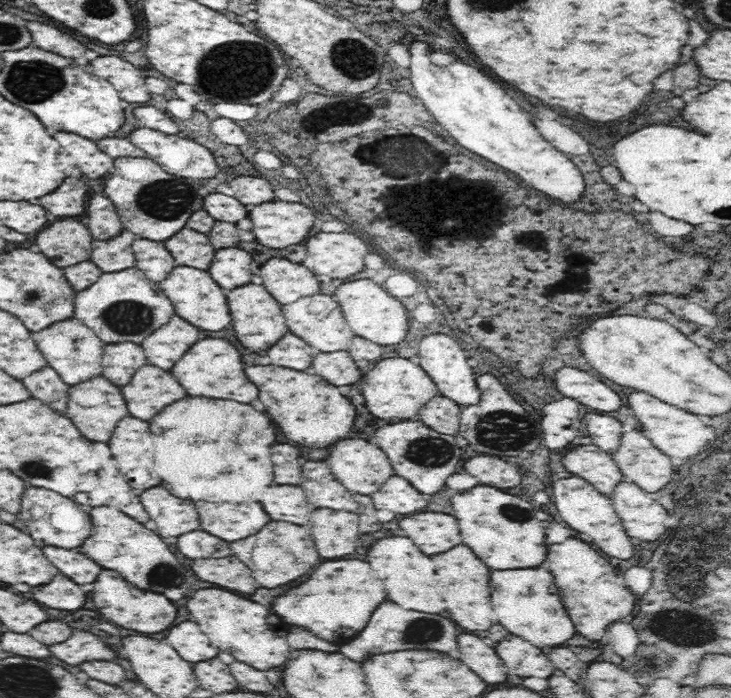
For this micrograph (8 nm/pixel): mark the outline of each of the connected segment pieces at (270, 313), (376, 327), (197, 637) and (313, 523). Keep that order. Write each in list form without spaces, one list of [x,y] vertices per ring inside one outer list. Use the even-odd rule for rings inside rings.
[[[248,284],[248,286],[242,286],[238,290],[230,290],[230,292],[226,290],[224,294],[228,298],[228,306],[230,306],[230,316],[232,316],[232,326],[234,326],[236,338],[240,340],[240,344],[244,348],[248,348],[252,352],[268,350],[282,336],[286,336],[290,332],[290,328],[288,328],[288,324],[284,320],[282,304],[266,292],[266,286]]]
[[[354,280],[354,282],[342,284],[340,288],[334,288],[334,292],[336,292],[334,300],[340,304],[342,316],[356,336],[366,338],[370,342],[376,342],[380,346],[398,344],[404,340],[404,336],[408,332],[408,324],[410,324],[408,310],[398,298],[392,298],[386,292],[384,284],[378,286],[372,280]]]
[[[190,620],[174,626],[168,632],[166,642],[174,650],[178,650],[178,654],[188,662],[202,662],[202,660],[210,660],[218,656],[218,648],[212,646],[206,634],[202,634],[200,626]]]
[[[314,510],[310,516],[310,532],[320,556],[342,558],[352,554],[358,544],[358,516],[338,510]]]

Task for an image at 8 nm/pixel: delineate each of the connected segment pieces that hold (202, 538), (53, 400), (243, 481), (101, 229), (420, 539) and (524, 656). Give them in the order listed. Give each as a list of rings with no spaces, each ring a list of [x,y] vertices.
[[[196,530],[190,534],[182,534],[178,538],[178,550],[186,556],[186,558],[224,558],[230,556],[230,548],[226,540],[220,540],[208,532]]]
[[[42,368],[34,374],[30,374],[28,378],[22,380],[24,386],[30,390],[32,398],[42,400],[44,404],[48,404],[52,410],[56,412],[66,412],[66,404],[68,404],[68,384],[64,384],[60,380],[60,376],[52,370],[52,368]]]
[[[186,396],[156,414],[150,420],[150,430],[154,434],[156,468],[162,476],[162,486],[182,500],[250,504],[258,502],[260,496],[264,496],[264,490],[272,484],[274,470],[270,446],[276,444],[276,428],[266,414],[254,410],[250,404]]]
[[[94,194],[88,202],[88,210],[84,214],[88,220],[88,230],[92,230],[94,240],[112,240],[124,230],[122,218],[114,206],[114,202],[106,196]]]
[[[422,512],[398,522],[408,538],[426,554],[440,554],[458,546],[458,522],[448,514]]]
[[[506,636],[494,648],[496,648],[498,656],[504,660],[510,674],[518,674],[522,678],[528,678],[528,676],[550,678],[556,670],[552,660],[546,656],[546,650],[542,650],[518,636]]]

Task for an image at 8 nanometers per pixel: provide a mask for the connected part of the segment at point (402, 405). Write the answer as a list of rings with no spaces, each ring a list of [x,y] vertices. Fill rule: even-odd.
[[[386,358],[380,360],[364,378],[362,378],[362,396],[366,398],[368,410],[376,418],[400,418],[400,420],[414,420],[418,418],[420,410],[436,396],[440,390],[432,376],[426,370],[416,366],[406,358]]]

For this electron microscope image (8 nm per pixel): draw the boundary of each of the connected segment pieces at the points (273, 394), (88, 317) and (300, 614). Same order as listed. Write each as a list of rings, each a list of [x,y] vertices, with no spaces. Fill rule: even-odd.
[[[250,366],[246,368],[246,376],[258,386],[258,396],[266,406],[266,412],[288,440],[314,448],[326,448],[350,434],[356,418],[354,406],[338,392],[336,386],[326,384],[320,376],[280,366]]]
[[[136,266],[114,274],[102,274],[96,284],[78,292],[74,300],[74,318],[92,328],[104,346],[126,342],[142,346],[142,342],[158,328],[168,324],[172,316],[176,316],[176,310],[160,290],[160,284],[150,282]]]
[[[332,560],[318,566],[298,588],[292,588],[286,594],[278,596],[274,600],[274,610],[286,624],[304,626],[318,638],[338,644],[338,642],[344,642],[344,638],[352,636],[354,632],[360,632],[370,620],[370,614],[374,612],[374,608],[384,600],[386,600],[384,586],[382,582],[376,582],[370,578],[370,566],[366,562]],[[344,610],[354,610],[354,612],[350,612],[352,616],[348,616],[348,612]],[[346,624],[348,628],[342,630],[340,626],[346,626]]]

